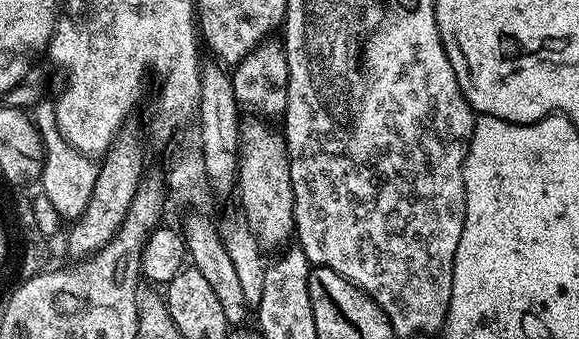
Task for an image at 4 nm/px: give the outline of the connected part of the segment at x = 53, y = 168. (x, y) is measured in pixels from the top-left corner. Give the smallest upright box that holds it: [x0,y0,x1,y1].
[33,99,99,221]

